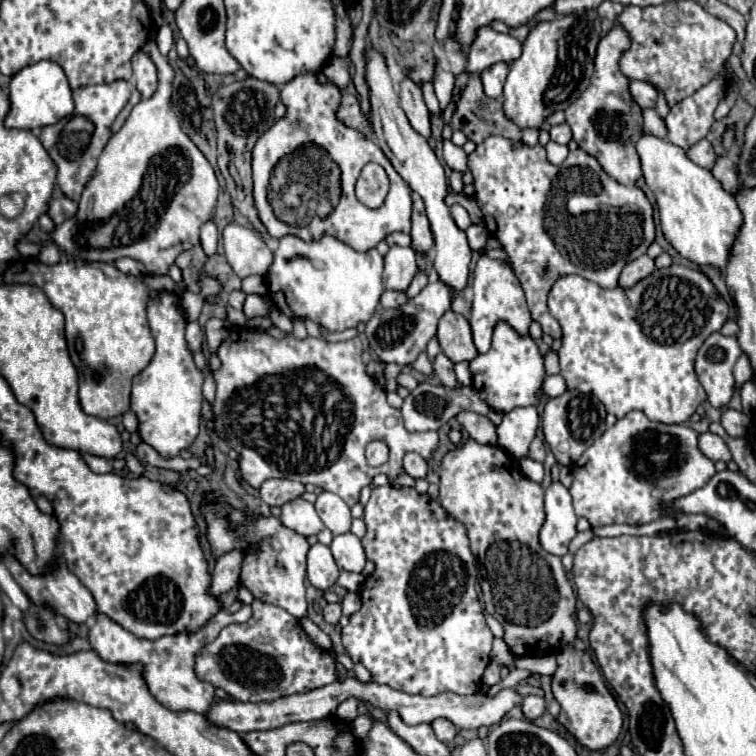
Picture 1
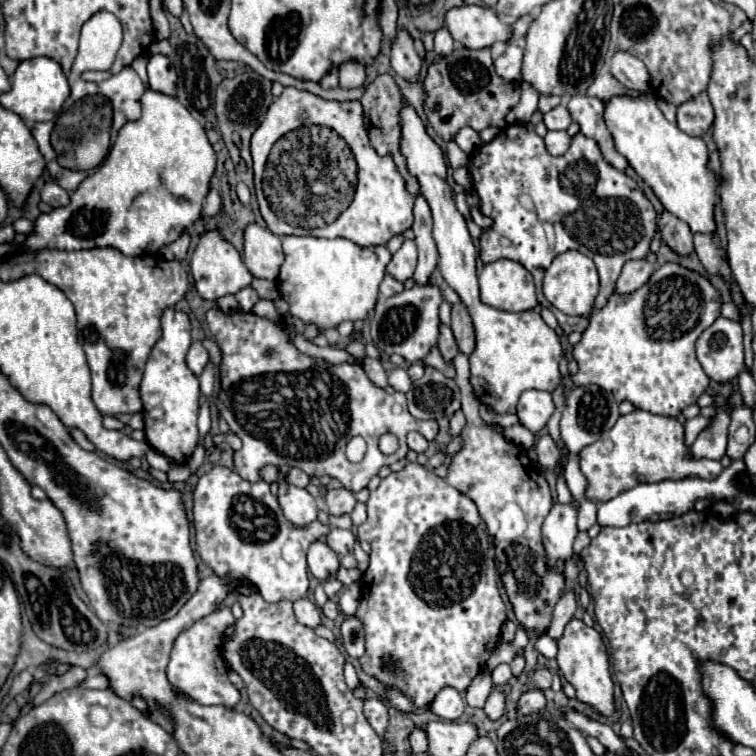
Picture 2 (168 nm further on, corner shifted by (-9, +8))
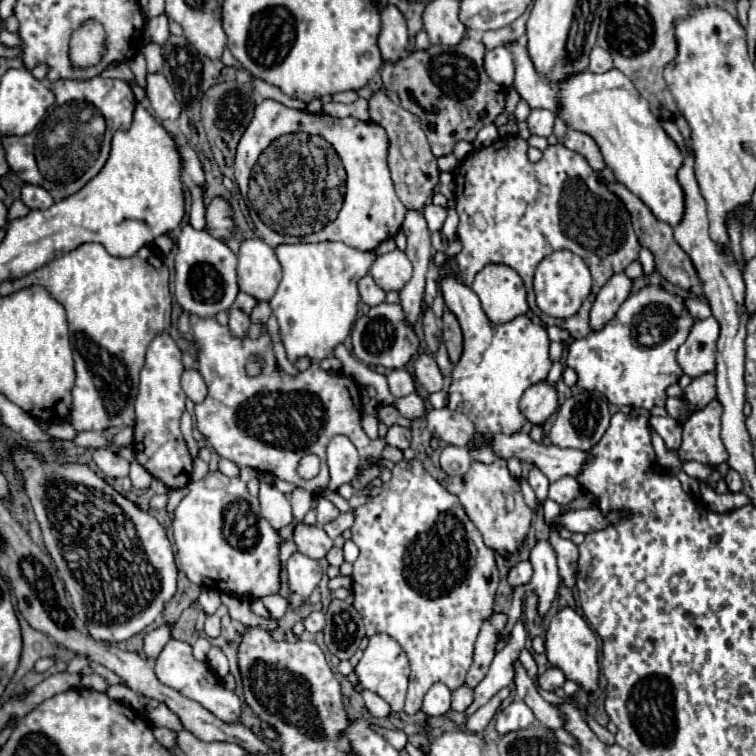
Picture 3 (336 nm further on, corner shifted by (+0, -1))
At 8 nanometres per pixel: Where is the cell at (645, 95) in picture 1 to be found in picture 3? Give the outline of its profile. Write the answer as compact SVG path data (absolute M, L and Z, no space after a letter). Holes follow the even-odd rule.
M595 45L591 49L591 55L589 55L589 71L593 73L603 73L603 71L609 71L613 67L613 59L607 51L603 51L603 47Z

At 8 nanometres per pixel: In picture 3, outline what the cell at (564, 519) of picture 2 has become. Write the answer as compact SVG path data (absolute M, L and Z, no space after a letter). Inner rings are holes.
M537 541L529 555L529 561L533 565L533 577L525 591L533 591L537 595L537 613L543 617L551 609L561 583L557 571L557 557L551 543Z

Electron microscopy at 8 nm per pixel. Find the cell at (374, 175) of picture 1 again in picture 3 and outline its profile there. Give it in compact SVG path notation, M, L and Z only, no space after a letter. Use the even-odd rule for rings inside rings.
M383 91L375 93L369 99L369 117L373 123L381 125L387 131L387 137L391 141L389 145L389 169L391 169L391 177L395 183L395 191L397 197L401 199L401 203L407 209L423 209L427 197L431 197L433 187L439 181L439 169L437 169L437 161L435 155L431 153L431 147L427 143L421 119L413 113L409 113L407 109L403 109L401 105L393 103Z

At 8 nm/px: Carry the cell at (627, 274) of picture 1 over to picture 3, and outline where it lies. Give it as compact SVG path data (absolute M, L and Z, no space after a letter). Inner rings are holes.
M619 273L615 275L615 279L607 281L607 287L603 287L603 291L599 291L593 309L591 309L591 331L601 331L605 327L605 323L617 313L617 309L621 307L621 303L629 297L633 287L633 281L625 275Z

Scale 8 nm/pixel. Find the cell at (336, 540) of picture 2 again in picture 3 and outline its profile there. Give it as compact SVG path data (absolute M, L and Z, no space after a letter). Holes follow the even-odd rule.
M297 523L293 529L293 541L297 545L297 551L311 559L325 557L327 551L333 547L333 541L325 531L321 531L319 525Z

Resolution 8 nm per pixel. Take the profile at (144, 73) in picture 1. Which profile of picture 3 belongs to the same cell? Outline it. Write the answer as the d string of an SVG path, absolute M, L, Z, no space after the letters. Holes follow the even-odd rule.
M161 73L147 75L147 99L149 107L161 121L175 121L181 115L181 105L167 79Z

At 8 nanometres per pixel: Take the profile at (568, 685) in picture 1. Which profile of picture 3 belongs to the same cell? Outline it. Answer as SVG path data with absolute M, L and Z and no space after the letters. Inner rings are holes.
M565 607L551 619L549 629L547 629L547 637L545 637L547 659L553 667L559 667L567 679L573 679L585 691L597 689L597 679L599 679L597 651L599 651L599 645L597 645L595 633L591 631L589 623L575 609Z

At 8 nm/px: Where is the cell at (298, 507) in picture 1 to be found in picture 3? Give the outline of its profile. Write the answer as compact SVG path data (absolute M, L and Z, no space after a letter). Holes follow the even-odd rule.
M259 483L259 505L261 515L271 523L273 529L281 529L293 523L289 499L271 483Z

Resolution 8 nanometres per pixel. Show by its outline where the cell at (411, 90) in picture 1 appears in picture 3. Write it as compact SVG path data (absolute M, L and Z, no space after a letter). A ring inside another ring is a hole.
M387 5L381 11L381 21L383 21L383 31L379 35L379 49L383 59L397 61L403 55L407 55L407 23L403 19L403 13L395 5Z

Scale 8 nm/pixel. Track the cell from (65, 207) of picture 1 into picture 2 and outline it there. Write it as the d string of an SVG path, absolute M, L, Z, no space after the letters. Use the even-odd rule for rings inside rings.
M46 182L44 188L40 190L40 196L42 196L42 202L50 204L52 208L60 208L70 202L70 192L60 188L56 182Z

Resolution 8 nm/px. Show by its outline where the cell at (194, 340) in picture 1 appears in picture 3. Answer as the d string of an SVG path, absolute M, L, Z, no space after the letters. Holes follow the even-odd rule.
M197 369L191 371L183 371L181 375L181 387L185 391L185 395L193 401L193 403L201 403L207 395L207 385L203 381L203 377L199 375Z

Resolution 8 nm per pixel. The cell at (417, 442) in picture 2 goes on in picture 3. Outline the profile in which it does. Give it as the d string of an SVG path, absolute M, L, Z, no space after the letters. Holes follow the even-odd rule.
M391 425L387 435L385 435L387 445L399 447L399 449L407 449L411 445L411 431L409 427L401 427L401 425Z

